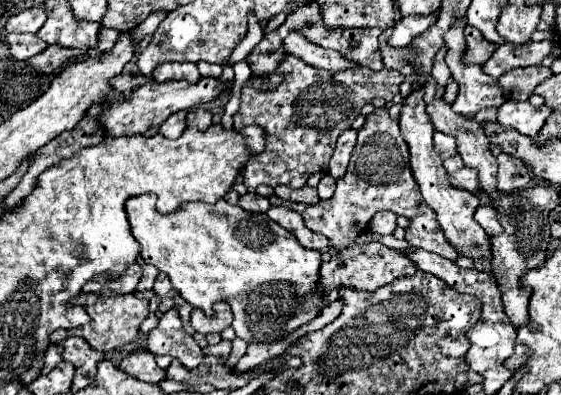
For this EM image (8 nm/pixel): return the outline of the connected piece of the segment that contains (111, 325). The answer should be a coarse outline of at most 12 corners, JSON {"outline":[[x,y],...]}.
{"outline":[[81,294],[91,322],[57,330],[51,342],[81,336],[93,350],[133,342],[149,314],[135,294]]}

